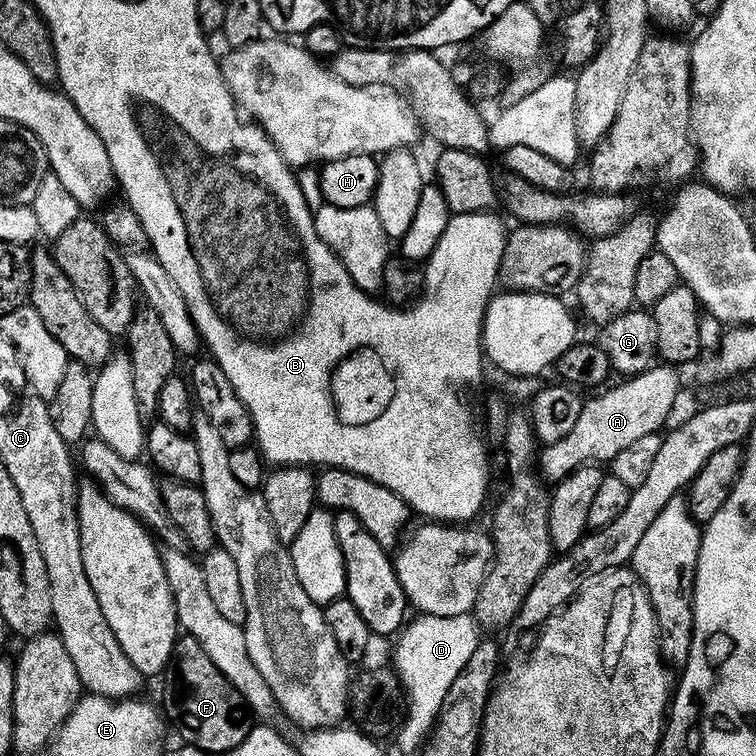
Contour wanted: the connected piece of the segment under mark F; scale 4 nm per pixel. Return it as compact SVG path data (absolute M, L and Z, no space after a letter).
M184 634L177 639L172 647L172 656L168 659L167 676L168 689L164 692L162 708L167 719L176 723L176 728L184 739L181 741L202 749L206 754L227 754L245 740L248 731L254 726L253 713L242 694L238 694L238 690L226 679L222 670L218 670L218 666L210 662L210 654L202 650L193 636Z

